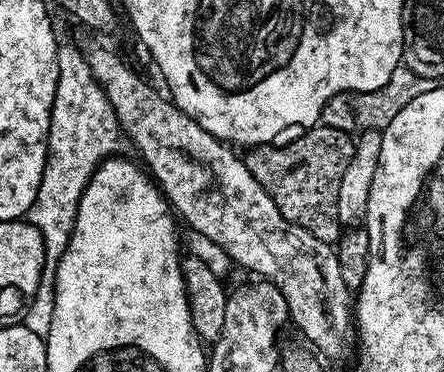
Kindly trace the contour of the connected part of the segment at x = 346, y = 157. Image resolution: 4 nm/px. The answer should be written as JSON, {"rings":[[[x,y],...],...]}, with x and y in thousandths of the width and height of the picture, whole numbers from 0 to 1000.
{"rings":[[[727,331],[687,344],[678,358],[685,358],[678,368],[642,390],[565,392],[547,414],[550,435],[563,470],[581,481],[646,594],[698,621],[707,642],[757,653],[770,634],[761,589],[761,492],[770,492],[770,460],[779,460],[779,438],[788,438],[802,392],[786,360]]]}

